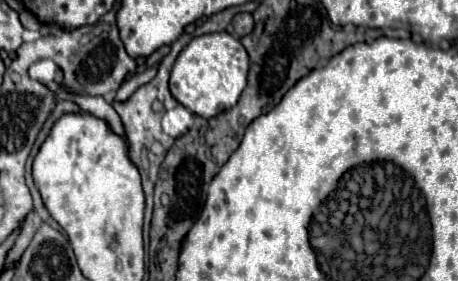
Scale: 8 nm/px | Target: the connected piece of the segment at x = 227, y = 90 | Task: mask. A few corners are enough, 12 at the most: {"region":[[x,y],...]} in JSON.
{"region":[[226,31],[194,37],[170,91],[208,119],[238,103],[248,53]]}

